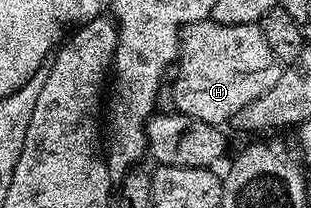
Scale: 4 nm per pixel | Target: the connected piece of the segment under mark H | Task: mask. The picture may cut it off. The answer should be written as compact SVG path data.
M210 18L189 24L181 32L181 47L175 72L175 85L171 88L171 100L174 111L184 112L189 118L201 118L201 122L209 122L216 126L234 121L235 116L253 98L261 98L281 78L284 65L269 50L269 42L265 42L265 34L259 24L245 26L221 26Z

